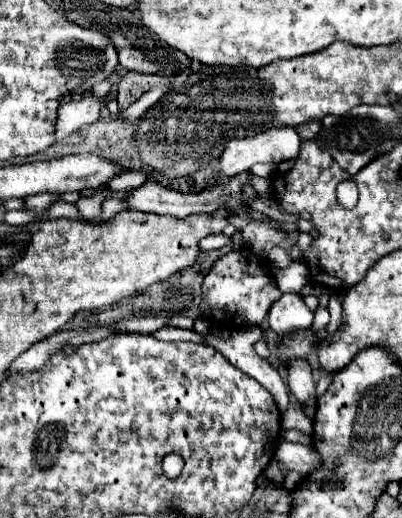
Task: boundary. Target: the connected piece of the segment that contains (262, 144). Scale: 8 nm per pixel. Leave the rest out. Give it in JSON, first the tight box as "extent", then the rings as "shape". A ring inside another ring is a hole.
{"extent":[221,127,303,177],"shape":[[[271,127],[245,139],[231,139],[221,155],[221,173],[235,177],[255,163],[283,163],[299,157],[303,139],[295,127]]]}

